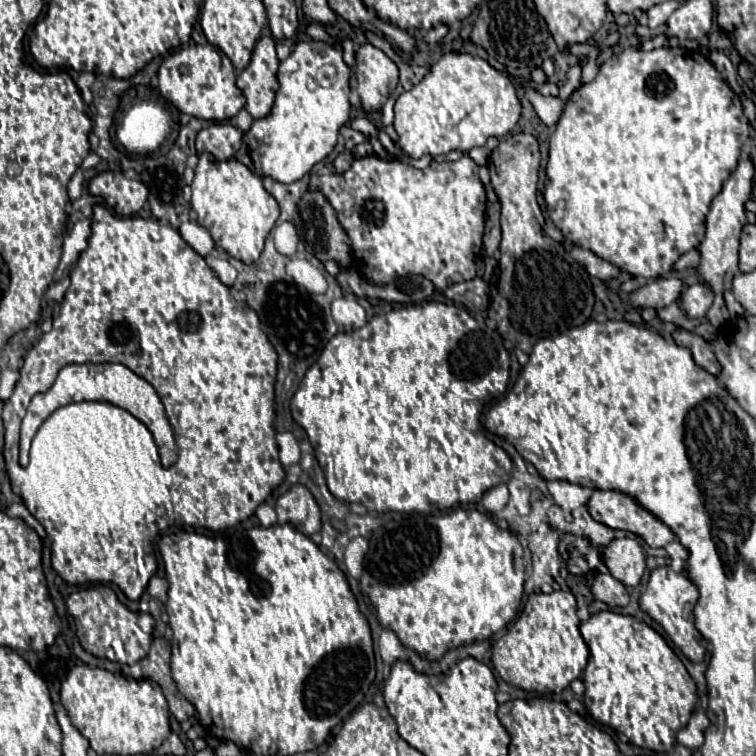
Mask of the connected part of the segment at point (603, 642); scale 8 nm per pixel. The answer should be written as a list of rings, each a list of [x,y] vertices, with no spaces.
[[[604,610],[582,622],[580,632],[590,650],[588,666],[584,668],[582,680],[586,684],[584,704],[590,710],[592,718],[604,726],[622,732],[632,744],[640,748],[650,748],[656,752],[672,750],[678,730],[688,724],[696,704],[696,684],[684,668],[682,660],[672,652],[672,648],[654,628],[634,616]]]

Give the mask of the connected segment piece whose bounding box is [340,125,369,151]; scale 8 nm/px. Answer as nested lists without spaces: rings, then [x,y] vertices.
[[[343,126],[340,130],[340,134],[344,137],[345,140],[345,150],[352,151],[352,149],[362,143],[368,142],[369,139],[367,135],[352,129],[350,126]]]

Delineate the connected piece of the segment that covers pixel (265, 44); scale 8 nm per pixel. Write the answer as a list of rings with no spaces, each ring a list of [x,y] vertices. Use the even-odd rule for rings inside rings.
[[[262,36],[254,48],[252,60],[248,68],[238,76],[236,86],[246,96],[246,110],[252,120],[260,120],[270,116],[274,98],[278,92],[278,66],[280,60],[274,50],[274,40],[270,36]]]

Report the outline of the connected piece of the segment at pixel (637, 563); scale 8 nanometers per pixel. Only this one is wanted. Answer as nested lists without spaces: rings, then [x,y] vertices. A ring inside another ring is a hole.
[[[620,538],[612,540],[604,550],[604,564],[616,580],[628,588],[634,588],[640,584],[646,570],[646,556],[634,538]]]

